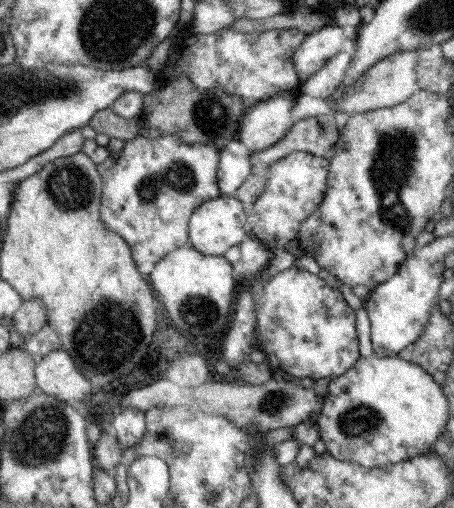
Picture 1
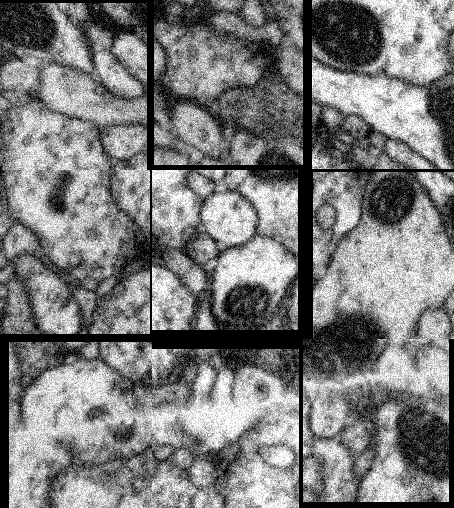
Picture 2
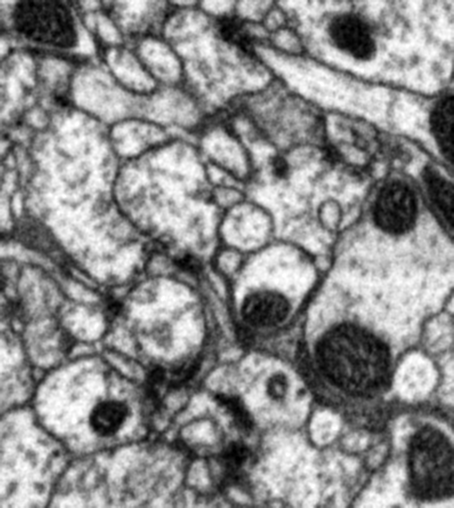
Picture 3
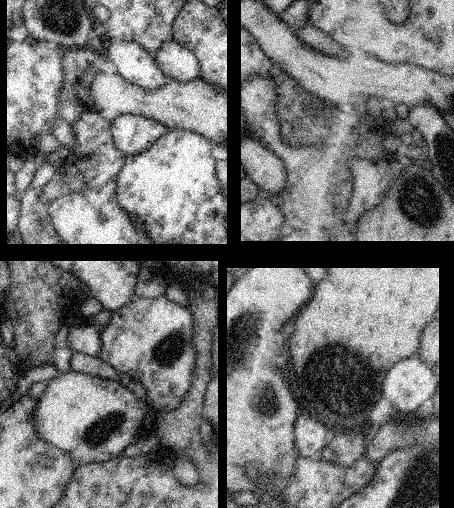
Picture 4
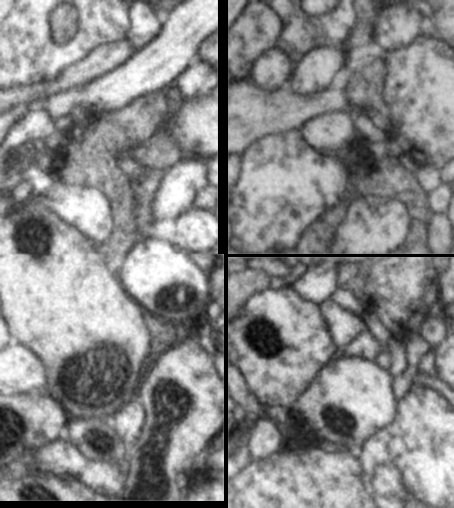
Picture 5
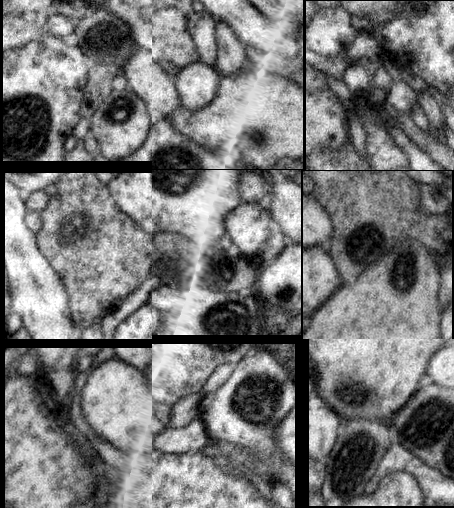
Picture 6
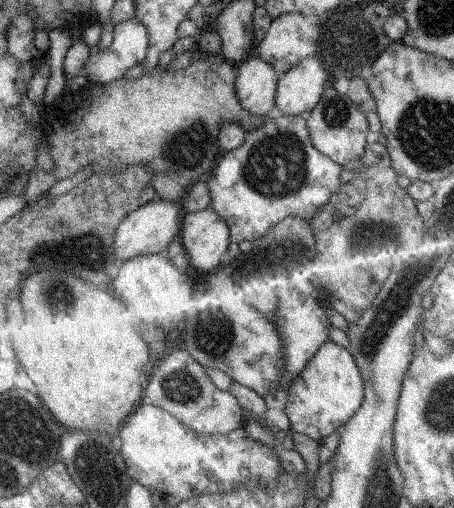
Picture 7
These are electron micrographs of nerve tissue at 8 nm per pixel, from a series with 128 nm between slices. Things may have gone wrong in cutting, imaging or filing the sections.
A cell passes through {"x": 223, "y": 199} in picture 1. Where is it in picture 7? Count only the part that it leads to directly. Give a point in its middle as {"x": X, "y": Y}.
{"x": 204, "y": 237}

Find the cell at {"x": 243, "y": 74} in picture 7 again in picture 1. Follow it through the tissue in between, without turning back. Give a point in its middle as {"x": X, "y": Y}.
{"x": 315, "y": 50}

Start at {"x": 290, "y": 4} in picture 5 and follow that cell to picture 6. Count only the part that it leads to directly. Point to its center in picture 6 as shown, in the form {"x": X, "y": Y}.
{"x": 164, "y": 37}

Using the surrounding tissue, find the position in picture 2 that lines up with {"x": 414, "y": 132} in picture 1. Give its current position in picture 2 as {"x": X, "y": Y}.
{"x": 27, "y": 135}

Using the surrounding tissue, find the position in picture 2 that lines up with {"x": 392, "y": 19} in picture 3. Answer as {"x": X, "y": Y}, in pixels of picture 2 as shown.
{"x": 393, "y": 19}

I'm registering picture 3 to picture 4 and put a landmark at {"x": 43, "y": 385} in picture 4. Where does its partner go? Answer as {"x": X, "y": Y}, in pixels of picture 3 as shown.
{"x": 55, "y": 371}

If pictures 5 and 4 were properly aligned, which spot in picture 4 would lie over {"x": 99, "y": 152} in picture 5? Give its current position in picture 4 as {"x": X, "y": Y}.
{"x": 357, "y": 131}

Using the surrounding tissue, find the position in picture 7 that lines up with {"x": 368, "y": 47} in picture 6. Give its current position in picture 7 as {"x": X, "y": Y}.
{"x": 95, "y": 51}

